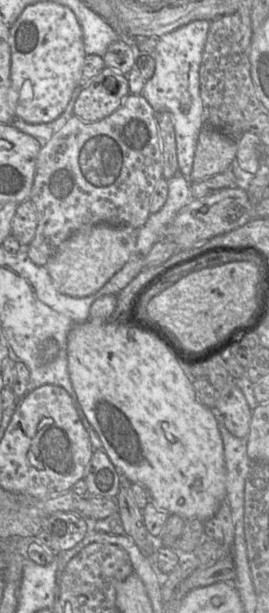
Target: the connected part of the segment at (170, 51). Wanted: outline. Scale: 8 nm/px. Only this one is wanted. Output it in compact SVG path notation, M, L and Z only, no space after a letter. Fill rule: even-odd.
M195 20L157 39L152 57L155 61L153 76L144 84L141 95L155 113L168 112L171 115L176 140L178 171L185 177L192 172L199 134L203 128L203 103L200 92L200 65L211 21Z

